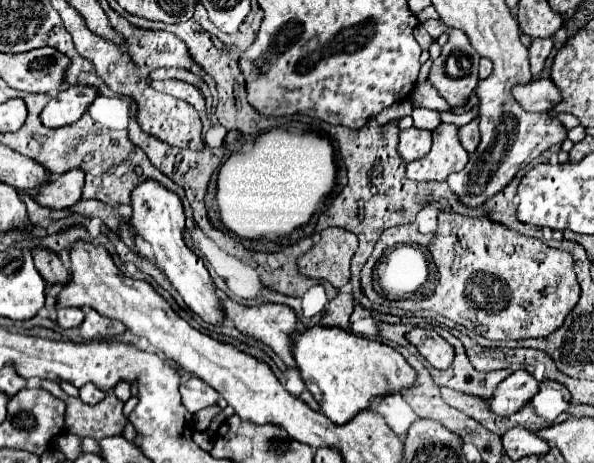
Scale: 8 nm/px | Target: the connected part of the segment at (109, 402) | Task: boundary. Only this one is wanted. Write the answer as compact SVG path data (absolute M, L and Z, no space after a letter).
M41 380L41 388L51 392L53 396L65 400L65 428L67 432L79 436L79 438L107 438L107 436L121 436L123 428L127 424L127 418L123 414L125 402L121 402L113 390L107 392L107 396L95 404L89 406L81 398L71 398L67 396L59 384L51 380Z

